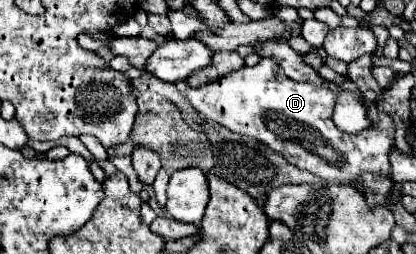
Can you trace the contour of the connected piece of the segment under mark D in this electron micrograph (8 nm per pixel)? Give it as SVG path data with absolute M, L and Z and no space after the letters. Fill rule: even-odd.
M262 58L252 68L242 66L240 70L228 72L204 88L186 88L182 94L204 118L214 120L232 132L264 142L282 154L292 166L308 170L324 182L346 184L362 172L390 176L388 152L394 144L392 118L378 112L376 104L366 104L372 128L360 134L340 132L332 122L332 106L336 96L320 84L294 82L272 58ZM248 110L254 110L254 114L248 114Z

